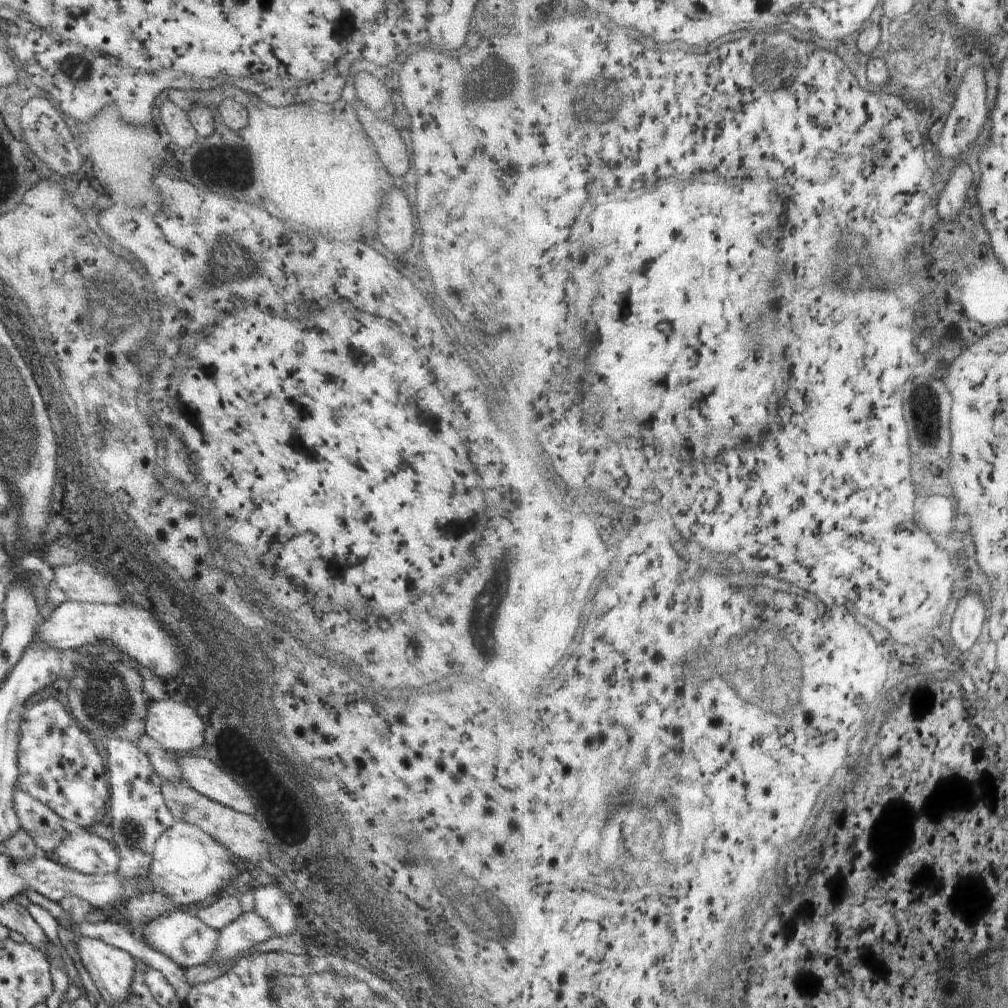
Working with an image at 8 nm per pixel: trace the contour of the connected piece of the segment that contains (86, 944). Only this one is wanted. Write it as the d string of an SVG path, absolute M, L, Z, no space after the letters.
M80 937L77 950L82 964L108 1006L125 1001L135 971L135 962L130 953L99 938L82 940Z

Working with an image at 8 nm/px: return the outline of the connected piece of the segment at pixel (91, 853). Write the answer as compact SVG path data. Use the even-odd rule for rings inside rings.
M67 833L67 837L59 844L52 853L42 853L44 856L52 859L60 866L75 870L85 875L111 875L115 874L119 867L120 857L114 844L103 839L94 833Z

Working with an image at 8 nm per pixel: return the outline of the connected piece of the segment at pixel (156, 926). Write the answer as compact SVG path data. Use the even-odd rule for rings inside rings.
M180 910L174 911L170 916L158 917L147 923L142 932L145 934L146 944L150 944L154 950L164 953L179 967L186 969L209 962L218 948L220 936L219 930L202 922L196 915Z

